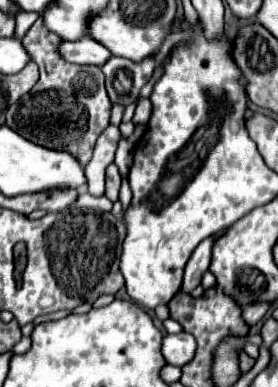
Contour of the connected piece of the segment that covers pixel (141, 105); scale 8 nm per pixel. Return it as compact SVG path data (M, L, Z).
M144 97L144 99L140 99L138 105L136 105L132 122L136 125L148 125L148 121L150 121L150 113L152 113L150 99Z

